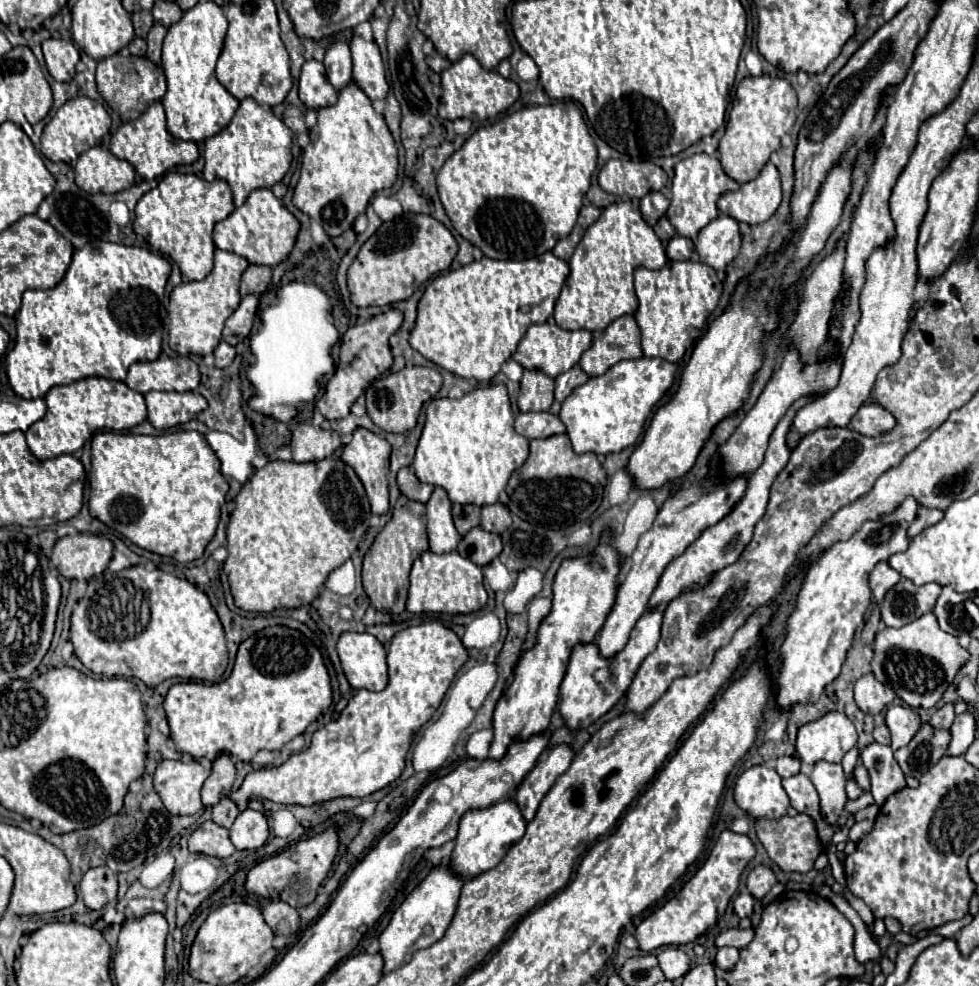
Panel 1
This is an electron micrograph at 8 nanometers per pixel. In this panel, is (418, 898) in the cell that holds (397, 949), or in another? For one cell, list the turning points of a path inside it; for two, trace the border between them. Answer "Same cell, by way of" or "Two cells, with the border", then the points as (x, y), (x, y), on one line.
Same cell, by way of (410, 935), (421, 920)

